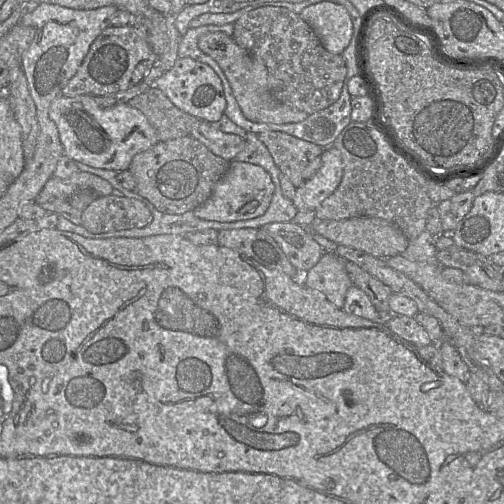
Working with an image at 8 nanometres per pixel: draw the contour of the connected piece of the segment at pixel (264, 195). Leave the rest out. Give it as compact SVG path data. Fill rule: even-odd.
M232 160L222 177L215 184L209 198L192 211L198 218L218 222L249 220L263 215L274 193L270 174L261 166Z

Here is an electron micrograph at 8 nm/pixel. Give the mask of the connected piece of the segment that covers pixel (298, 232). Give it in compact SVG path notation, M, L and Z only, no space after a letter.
M272 222L261 227L280 245L281 249L299 272L306 272L317 264L325 253L307 228L290 222Z

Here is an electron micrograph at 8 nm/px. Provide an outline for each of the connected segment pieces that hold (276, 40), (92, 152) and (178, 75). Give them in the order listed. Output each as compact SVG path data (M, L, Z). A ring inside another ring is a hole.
M264 6L246 12L233 25L233 40L262 61L267 70L269 90L277 101L310 115L327 108L340 97L347 73L344 59L341 54L328 52L314 30L299 15L286 8Z
M61 94L51 103L49 115L57 126L63 153L94 168L117 172L127 170L136 154L158 143L155 129L128 103L100 107L93 96L66 97Z
M190 57L177 58L173 67L154 81L154 87L161 90L177 108L202 121L216 122L224 114L226 99L221 80L210 66Z

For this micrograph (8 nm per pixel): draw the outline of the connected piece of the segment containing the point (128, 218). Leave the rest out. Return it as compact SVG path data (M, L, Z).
M118 190L113 194L98 196L82 211L82 226L91 233L102 233L131 228L142 228L150 223L152 214L141 201L123 196Z

